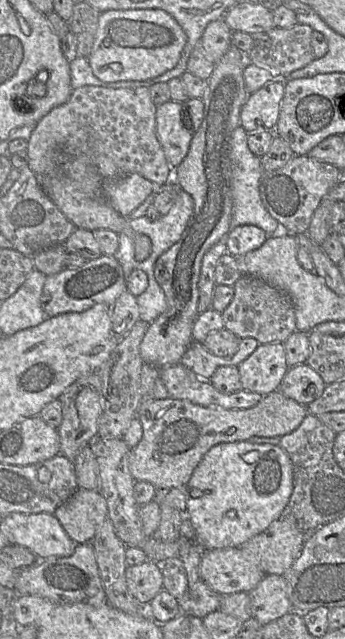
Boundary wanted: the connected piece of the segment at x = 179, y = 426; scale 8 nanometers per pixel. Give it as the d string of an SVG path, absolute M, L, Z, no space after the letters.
M279 390L263 396L257 405L248 409L204 407L173 398L145 400L137 413L143 427L143 437L131 451L129 469L136 482L149 482L157 490L186 486L203 456L215 445L247 441L252 437L282 437L298 428L308 413L307 406L286 397Z

